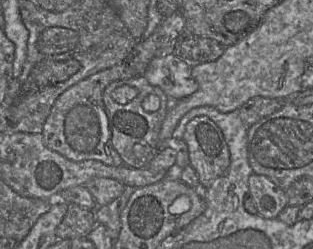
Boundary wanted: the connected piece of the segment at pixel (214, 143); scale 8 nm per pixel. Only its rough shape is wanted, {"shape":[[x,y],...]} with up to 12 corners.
{"shape":[[207,116],[183,135],[202,186],[224,176],[230,152]]}

